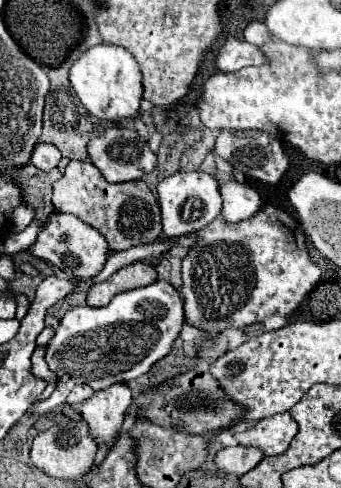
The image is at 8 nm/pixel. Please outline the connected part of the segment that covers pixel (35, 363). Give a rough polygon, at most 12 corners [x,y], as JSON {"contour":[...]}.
{"contour":[[45,347],[31,355],[35,377],[53,381],[53,373],[45,363]]}

